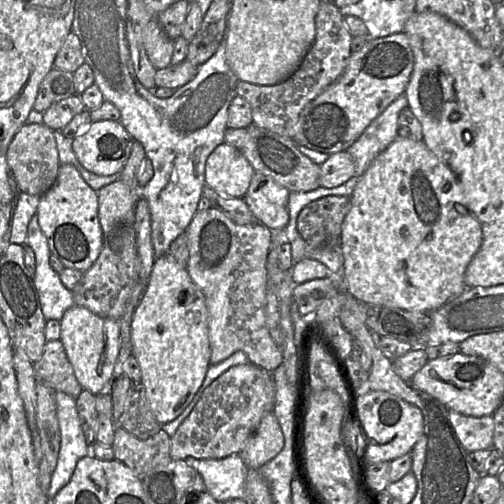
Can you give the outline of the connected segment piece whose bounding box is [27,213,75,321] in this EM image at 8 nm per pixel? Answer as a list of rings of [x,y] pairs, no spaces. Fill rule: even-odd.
[[[37,213],[28,226],[27,245],[35,253],[34,283],[44,317],[46,321],[61,321],[65,311],[75,304],[74,298],[72,292],[62,283],[59,273],[51,267],[51,251],[39,225]]]

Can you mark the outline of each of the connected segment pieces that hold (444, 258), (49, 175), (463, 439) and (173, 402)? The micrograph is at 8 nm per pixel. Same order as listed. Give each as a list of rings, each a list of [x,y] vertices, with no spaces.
[[[397,136],[360,177],[350,201],[340,249],[346,289],[358,301],[431,313],[466,290],[464,274],[481,247],[482,227],[468,207],[457,176],[423,141]]]
[[[25,123],[9,144],[6,157],[22,193],[43,195],[55,183],[60,167],[58,149],[54,131],[43,123]]]
[[[449,410],[449,420],[459,441],[468,452],[493,448],[492,415],[473,417]]]
[[[166,253],[154,261],[145,291],[131,322],[131,351],[141,370],[150,408],[161,424],[173,421],[192,401],[210,363],[205,297],[187,269]]]

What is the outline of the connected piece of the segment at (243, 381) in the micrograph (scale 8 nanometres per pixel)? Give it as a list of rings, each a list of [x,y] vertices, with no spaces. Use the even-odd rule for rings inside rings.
[[[250,362],[231,367],[203,391],[189,416],[171,437],[170,458],[222,459],[240,454],[261,419],[273,411],[274,401],[272,372]]]

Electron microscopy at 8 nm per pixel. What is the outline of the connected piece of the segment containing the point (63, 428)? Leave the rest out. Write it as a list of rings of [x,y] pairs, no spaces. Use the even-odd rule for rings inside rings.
[[[56,391],[55,401],[60,428],[60,449],[57,464],[51,474],[47,497],[52,500],[71,479],[79,459],[91,454],[76,408],[76,398]]]

